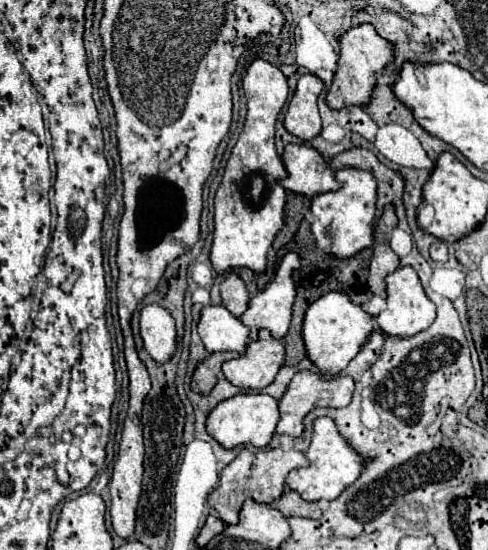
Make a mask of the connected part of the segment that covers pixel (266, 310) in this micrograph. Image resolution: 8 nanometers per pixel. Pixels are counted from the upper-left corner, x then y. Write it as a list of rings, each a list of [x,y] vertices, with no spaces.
[[[293,252],[285,254],[271,284],[269,284],[267,288],[263,288],[261,292],[257,292],[257,294],[251,296],[249,308],[247,308],[245,314],[241,316],[241,322],[251,330],[251,334],[249,334],[251,340],[257,338],[257,332],[259,332],[261,328],[267,328],[267,330],[271,332],[271,336],[277,338],[277,340],[281,340],[281,338],[285,336],[285,332],[289,330],[289,324],[291,324],[291,308],[293,308],[293,300],[295,300],[293,272],[296,272],[300,268],[300,265],[300,259],[297,254],[293,254]]]

